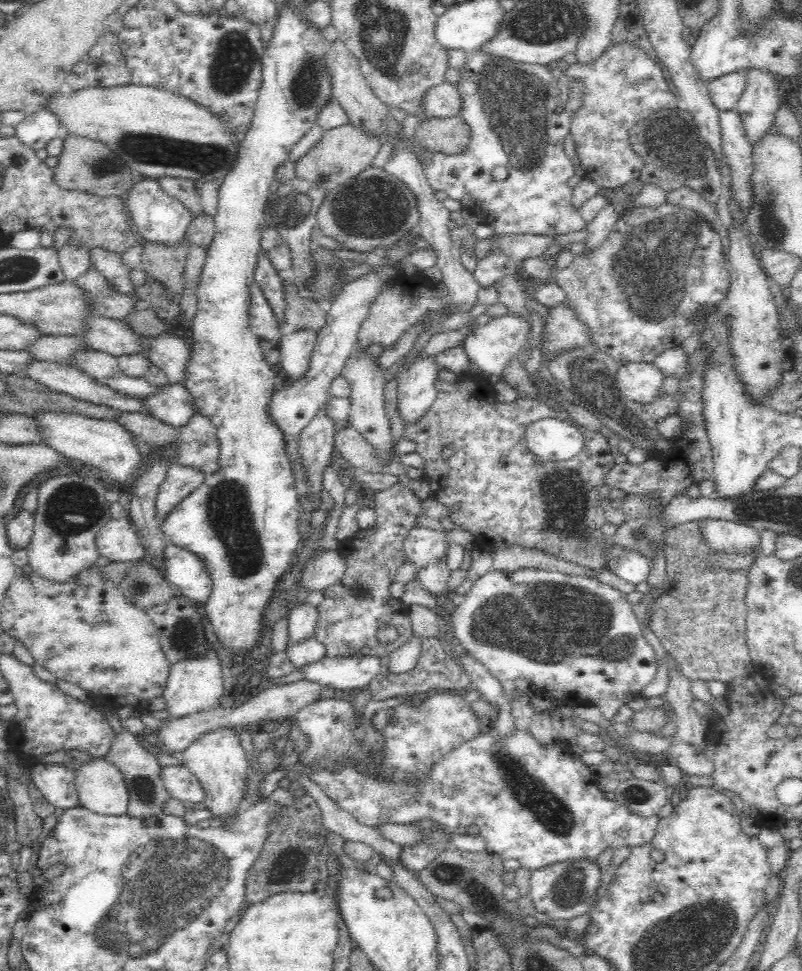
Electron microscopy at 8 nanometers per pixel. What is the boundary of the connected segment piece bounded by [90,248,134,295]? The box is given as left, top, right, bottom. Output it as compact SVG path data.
M95 248L90 250L90 266L106 278L106 283L116 289L116 292L124 295L130 295L134 285L129 277L129 268L124 266L120 255L104 248Z

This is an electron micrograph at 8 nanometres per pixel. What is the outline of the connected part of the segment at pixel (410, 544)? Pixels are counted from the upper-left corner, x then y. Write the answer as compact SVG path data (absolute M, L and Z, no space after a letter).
M414 524L408 530L403 542L406 561L419 569L436 563L447 554L447 542L448 539L444 532Z

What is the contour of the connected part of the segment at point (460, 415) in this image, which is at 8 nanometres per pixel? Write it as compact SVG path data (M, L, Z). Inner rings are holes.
M438 378L435 380L435 389L436 400L418 423L406 428L405 434L416 443L415 452L424 460L425 473L421 480L424 477L428 480L431 497L446 507L460 505L460 510L451 515L451 522L471 531L475 538L481 536L482 540L492 540L499 546L518 544L526 548L537 548L594 572L603 570L608 559L605 546L610 546L609 540L614 540L613 536L604 539L600 531L605 523L604 508L600 506L600 486L605 473L615 464L615 455L610 450L607 438L599 431L590 431L577 425L585 439L581 452L562 462L542 461L527 448L525 432L528 426L542 418L564 419L569 424L576 425L573 417L556 410L544 400L530 397L518 397L510 403L496 402L492 394L484 394L484 380L481 379L464 378L462 382L450 382ZM448 447L453 450L453 454L444 461L442 452Z

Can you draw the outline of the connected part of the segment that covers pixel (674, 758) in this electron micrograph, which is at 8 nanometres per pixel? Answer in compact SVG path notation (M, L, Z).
M674 741L668 751L671 764L681 769L683 774L712 778L714 772L712 761L705 753L698 753L694 746Z

